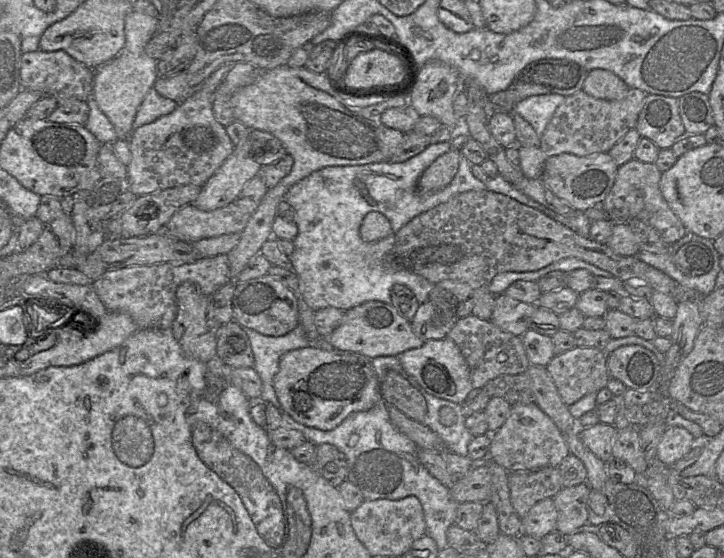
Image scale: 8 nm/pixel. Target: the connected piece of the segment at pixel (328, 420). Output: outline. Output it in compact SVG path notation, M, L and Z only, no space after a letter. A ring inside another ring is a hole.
M315 347L285 353L273 385L283 410L296 422L324 431L333 430L351 413L372 409L382 399L371 359L351 352L339 355Z

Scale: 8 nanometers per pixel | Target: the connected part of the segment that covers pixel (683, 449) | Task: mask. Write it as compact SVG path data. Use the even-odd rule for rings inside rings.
M667 427L657 447L657 461L673 465L695 445L697 440L682 427Z

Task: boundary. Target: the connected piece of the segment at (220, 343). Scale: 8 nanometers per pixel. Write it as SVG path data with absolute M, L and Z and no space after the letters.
M237 322L220 325L217 331L216 356L233 368L253 368L254 356L248 336Z

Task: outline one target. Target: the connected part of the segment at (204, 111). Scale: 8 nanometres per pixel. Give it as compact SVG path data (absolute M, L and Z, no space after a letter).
M224 64L217 68L188 99L179 103L175 110L155 121L134 129L128 137L131 161L127 165L126 179L131 192L138 197L144 194L182 185L203 186L232 154L234 144L226 129L214 117L213 98L219 85L234 64Z

